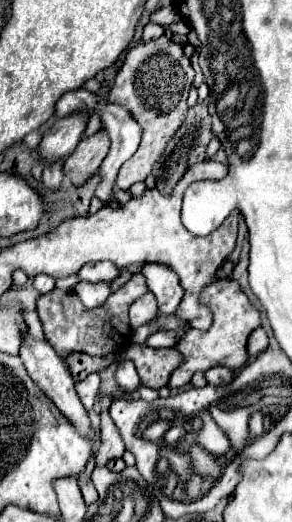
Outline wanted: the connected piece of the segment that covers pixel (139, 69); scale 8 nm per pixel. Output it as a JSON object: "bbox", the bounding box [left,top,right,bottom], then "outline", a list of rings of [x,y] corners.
{"bbox":[110,35,194,189],"outline":[[[166,35],[148,43],[138,43],[126,53],[122,67],[114,77],[110,89],[110,101],[128,107],[132,117],[142,127],[142,143],[138,151],[132,155],[132,159],[128,159],[120,169],[120,177],[118,177],[120,189],[128,189],[130,185],[144,181],[150,175],[152,165],[164,153],[168,139],[176,133],[182,119],[186,117],[188,111],[186,99],[192,81],[194,81],[194,69],[190,65],[190,59],[184,55],[182,45],[176,45]]]}

